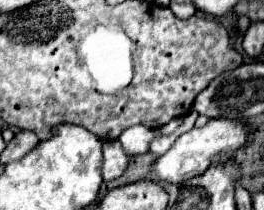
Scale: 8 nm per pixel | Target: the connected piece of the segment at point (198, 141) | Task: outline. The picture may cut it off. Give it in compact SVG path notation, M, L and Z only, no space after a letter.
M223 118L209 120L203 128L193 128L189 132L181 134L175 140L175 144L151 164L149 178L157 180L161 184L165 184L165 182L175 182L175 184L185 182L193 176L199 176L217 158L219 160L231 158L235 154L235 150L245 144L245 140L247 140L247 130L245 130L243 122L223 122Z

